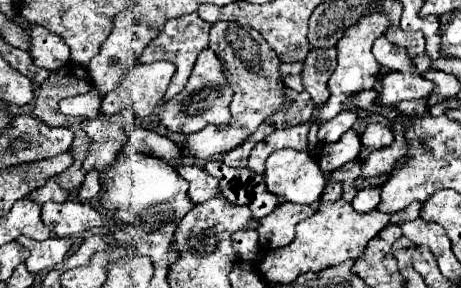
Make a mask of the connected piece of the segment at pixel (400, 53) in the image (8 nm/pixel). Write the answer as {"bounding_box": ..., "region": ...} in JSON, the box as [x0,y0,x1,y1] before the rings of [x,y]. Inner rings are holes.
{"bounding_box":[374,37,412,71],"region":[[[386,37],[374,41],[374,57],[386,71],[404,71],[412,69],[412,61],[408,61],[408,53],[404,47],[390,43]]]}

